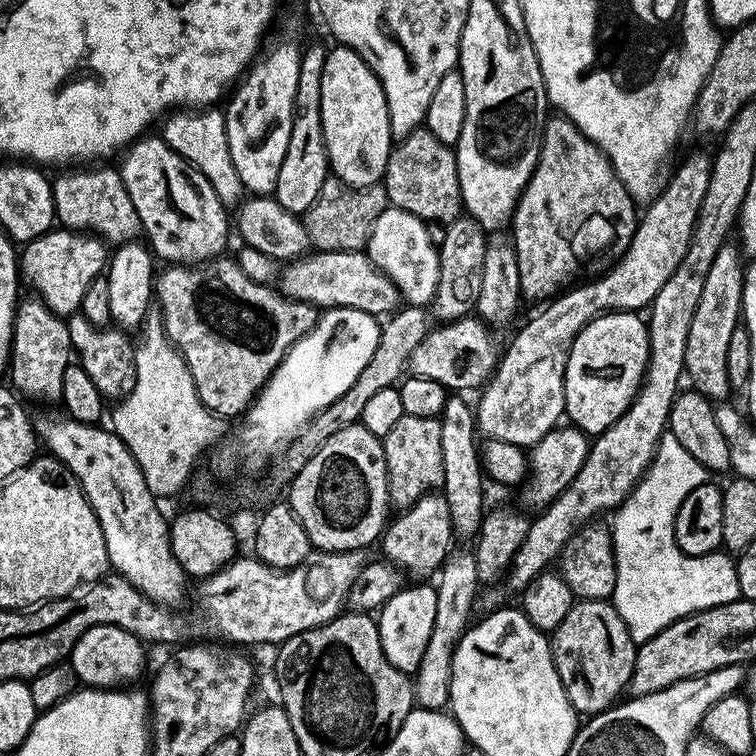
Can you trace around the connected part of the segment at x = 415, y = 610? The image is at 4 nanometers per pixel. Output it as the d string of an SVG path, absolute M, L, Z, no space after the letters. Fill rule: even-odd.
M416 582L413 588L401 587L378 610L375 617L378 634L382 638L384 657L399 672L415 674L422 662L422 654L426 654L426 646L430 646L430 633L434 630L434 614L438 614L438 594L435 587L428 582Z

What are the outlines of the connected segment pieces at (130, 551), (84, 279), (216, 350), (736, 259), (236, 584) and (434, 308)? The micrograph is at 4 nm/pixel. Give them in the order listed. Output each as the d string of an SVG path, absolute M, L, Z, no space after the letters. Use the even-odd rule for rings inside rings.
M60 416L35 417L34 431L42 441L43 447L45 444L48 447L45 449L56 459L61 460L80 483L80 488L86 494L102 526L102 534L106 538L109 565L156 604L176 606L176 603L184 596L186 573L172 549L169 521L167 519L164 521L164 516L160 513L159 506L156 505L159 504L157 497L150 494L150 486L146 486L146 478L142 478L142 470L138 462L115 431L107 427L104 429L104 426L79 424L77 420Z
M53 230L23 245L18 256L18 268L23 279L32 283L37 297L51 312L65 318L79 313L82 298L90 282L105 271L110 259L110 248L101 237L87 232Z
M221 254L215 260L205 260L203 264L178 264L165 267L165 272L161 276L159 273L154 284L154 296L158 301L158 311L164 317L164 332L182 354L182 358L190 370L190 378L194 378L198 398L202 398L204 405L221 418L236 415L236 417L239 417L247 412L256 395L263 388L264 383L272 377L273 370L284 361L285 354L292 349L292 344L304 337L316 325L318 319L318 309L315 304L301 304L299 300L291 300L290 297L282 295L275 287L254 282L254 278L246 276L238 261L229 257L227 260L226 257L227 255Z
M724 243L714 257L714 266L710 266L710 275L706 278L698 310L694 310L694 322L690 322L690 338L686 338L684 370L687 379L692 379L691 387L695 391L713 402L727 401L728 392L733 391L730 378L726 374L726 350L730 346L730 334L734 334L742 316L740 303L746 271L745 257L741 249L733 244Z
M317 551L315 555L311 557L303 565L303 567L289 568L287 570L277 570L263 564L260 560L255 558L249 558L249 560L243 560L243 558L237 558L232 561L231 564L226 565L220 572L215 572L212 576L203 577L199 581L200 584L200 608L208 615L208 624L217 632L220 636L225 636L228 640L233 640L236 644L273 644L273 646L279 646L284 643L285 640L294 638L294 634L302 634L306 630L311 628L317 628L323 624L329 624L335 616L341 615L342 609L345 607L348 591L354 586L354 582L358 578L362 567L362 558L360 552L322 552Z
M462 214L454 222L443 229L444 241L439 241L440 273L438 274L438 290L432 299L430 312L437 321L461 320L475 309L478 302L478 290L482 286L482 262L486 258L485 229L477 220Z

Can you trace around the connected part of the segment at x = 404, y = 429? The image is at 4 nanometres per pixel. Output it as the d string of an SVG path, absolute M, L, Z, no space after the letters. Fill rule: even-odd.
M403 416L391 428L390 434L382 437L386 474L388 475L388 503L393 509L410 507L418 498L439 489L443 482L442 430L437 417L418 418Z

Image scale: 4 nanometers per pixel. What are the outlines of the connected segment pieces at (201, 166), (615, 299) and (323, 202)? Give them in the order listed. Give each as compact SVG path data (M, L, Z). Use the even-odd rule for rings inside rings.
M209 106L203 110L176 110L164 122L162 139L168 147L173 148L183 160L190 162L202 174L206 174L206 182L214 186L214 194L218 194L225 209L235 209L245 199L246 193L242 186L242 178L238 178L238 170L234 170L234 158L230 158L230 142L226 138L224 112L216 106Z
M694 153L669 178L668 185L659 189L655 199L645 207L649 208L645 212L643 209L630 246L617 259L620 261L600 274L605 276L589 284L577 283L572 286L577 288L569 287L549 299L537 316L530 317L517 330L516 337L505 352L503 349L495 371L479 393L480 405L475 405L474 413L481 437L510 442L528 450L561 423L565 415L564 375L574 338L595 316L603 316L606 312L636 312L651 305L658 290L666 286L666 278L670 278L670 274L678 270L678 262L686 258L686 246L690 246L698 209L702 206L702 198L706 198L706 186L710 186L711 169L709 153Z
M330 178L322 182L318 198L314 198L310 210L302 213L308 243L322 252L358 252L368 247L374 222L390 207L383 183L368 188L352 188L341 180Z

